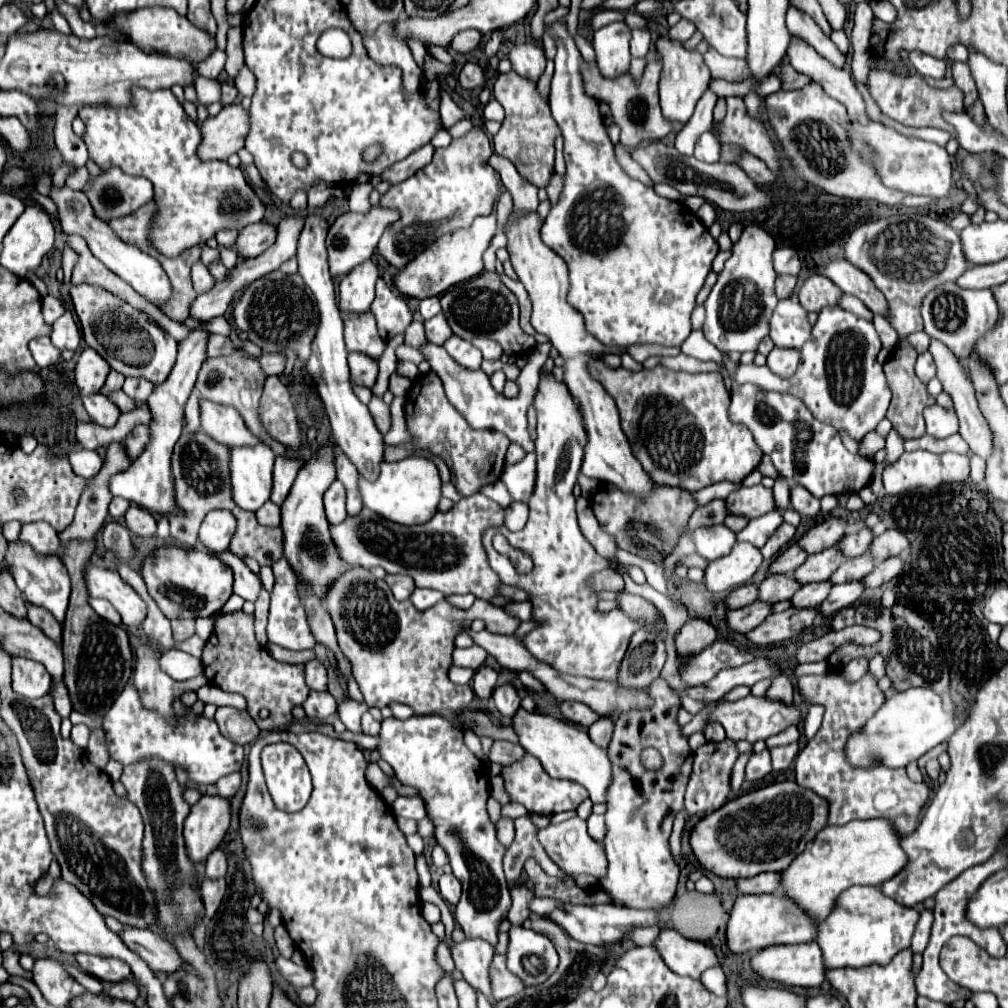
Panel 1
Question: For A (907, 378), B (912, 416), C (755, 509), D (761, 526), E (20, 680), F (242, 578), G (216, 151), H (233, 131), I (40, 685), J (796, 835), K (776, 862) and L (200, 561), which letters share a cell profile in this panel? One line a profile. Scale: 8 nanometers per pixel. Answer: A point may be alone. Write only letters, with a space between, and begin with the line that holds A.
A B
C
D
E I
F
G H
J K
L

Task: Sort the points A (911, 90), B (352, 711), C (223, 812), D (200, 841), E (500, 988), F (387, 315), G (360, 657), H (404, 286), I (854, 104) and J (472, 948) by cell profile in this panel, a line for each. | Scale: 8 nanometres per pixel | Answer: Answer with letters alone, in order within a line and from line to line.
A
B
C D
E
F
G
H
I
J

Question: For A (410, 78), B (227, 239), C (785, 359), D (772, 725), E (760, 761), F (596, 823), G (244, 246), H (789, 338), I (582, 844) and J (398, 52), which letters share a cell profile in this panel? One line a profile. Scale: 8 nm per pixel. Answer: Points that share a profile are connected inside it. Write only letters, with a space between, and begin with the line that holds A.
A J
B
C
D
E
F
G
H
I

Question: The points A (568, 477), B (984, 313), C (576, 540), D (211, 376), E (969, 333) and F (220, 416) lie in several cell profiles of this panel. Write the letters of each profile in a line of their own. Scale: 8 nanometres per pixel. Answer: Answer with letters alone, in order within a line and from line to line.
A C
B E
D
F

